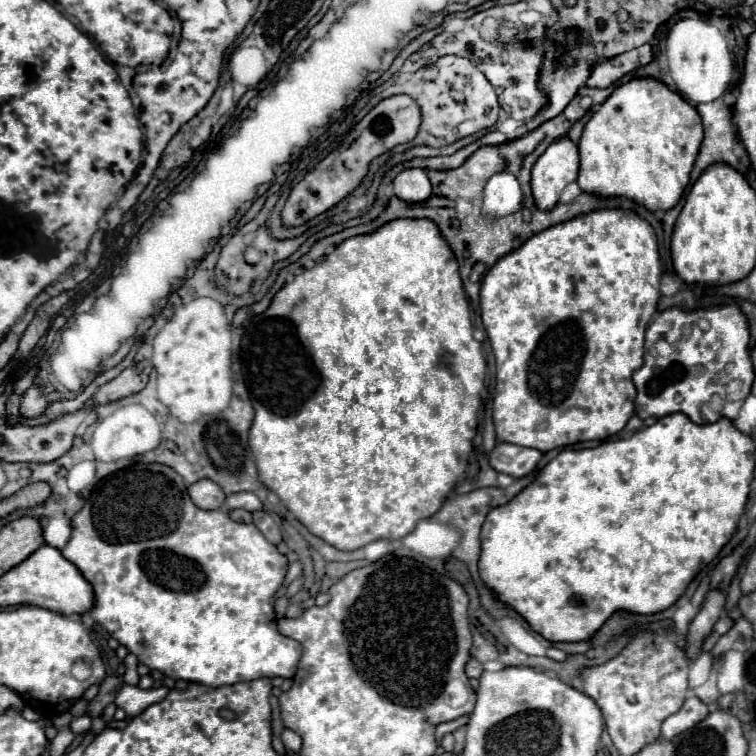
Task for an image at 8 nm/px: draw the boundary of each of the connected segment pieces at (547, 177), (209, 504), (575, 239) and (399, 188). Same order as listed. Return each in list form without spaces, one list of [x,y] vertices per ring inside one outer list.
[[[559,136],[539,156],[531,170],[531,188],[537,208],[553,208],[567,184],[579,176],[577,144],[567,136]]]
[[[203,478],[195,484],[191,484],[187,488],[187,492],[189,492],[193,504],[197,504],[203,510],[217,510],[225,504],[225,492],[221,492],[221,488],[209,478]]]
[[[611,208],[579,214],[571,220],[565,220],[561,224],[555,224],[551,228],[533,234],[517,250],[499,258],[493,264],[493,268],[489,268],[489,272],[483,276],[481,284],[481,318],[497,360],[497,386],[493,398],[493,422],[497,440],[549,452],[553,448],[571,446],[585,440],[605,440],[621,432],[627,420],[633,416],[635,388],[631,376],[643,364],[643,336],[653,314],[657,312],[657,302],[661,298],[659,286],[661,286],[661,258],[659,258],[657,234],[653,226],[633,210]]]
[[[407,168],[395,176],[393,192],[399,200],[405,200],[409,204],[419,204],[421,200],[427,200],[431,196],[431,184],[425,170]]]

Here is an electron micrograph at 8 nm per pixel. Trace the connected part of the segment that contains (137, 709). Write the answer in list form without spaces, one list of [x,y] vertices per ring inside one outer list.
[[[123,686],[115,698],[115,704],[119,708],[123,708],[127,712],[127,716],[137,716],[141,714],[147,706],[161,702],[165,696],[169,694],[167,686],[159,686],[159,688],[149,688],[143,690],[139,686]]]

